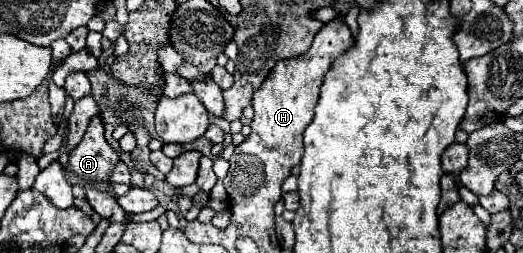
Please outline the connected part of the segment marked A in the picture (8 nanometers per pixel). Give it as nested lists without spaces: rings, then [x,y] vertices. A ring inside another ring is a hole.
[[[94,115],[88,123],[88,129],[82,137],[82,141],[68,153],[68,163],[64,167],[66,173],[66,181],[70,187],[80,185],[82,189],[94,189],[94,191],[102,191],[102,193],[110,193],[112,197],[116,197],[116,193],[112,191],[112,171],[118,165],[120,157],[118,153],[110,147],[110,143],[104,139],[104,123],[100,115]]]

